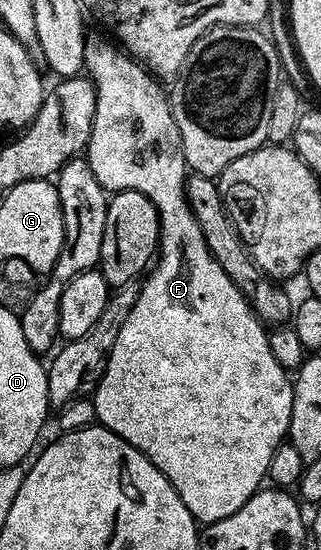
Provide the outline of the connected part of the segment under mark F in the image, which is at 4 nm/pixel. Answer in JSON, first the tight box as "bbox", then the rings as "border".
{"bbox":[84,35,293,524],"border":[[[93,35],[85,42],[84,71],[97,85],[95,118],[87,149],[89,168],[106,193],[135,190],[151,198],[159,214],[161,239],[153,276],[146,275],[145,284],[143,280],[140,285],[135,306],[127,314],[119,338],[115,338],[105,373],[92,389],[91,403],[100,427],[119,434],[119,438],[143,453],[175,486],[183,506],[191,510],[198,522],[214,524],[235,514],[268,477],[271,454],[275,454],[289,430],[293,380],[271,352],[266,325],[257,319],[245,295],[213,257],[191,210],[185,196],[187,169],[181,135],[166,89],[161,89],[157,85],[160,83],[132,56],[113,48]]]}

